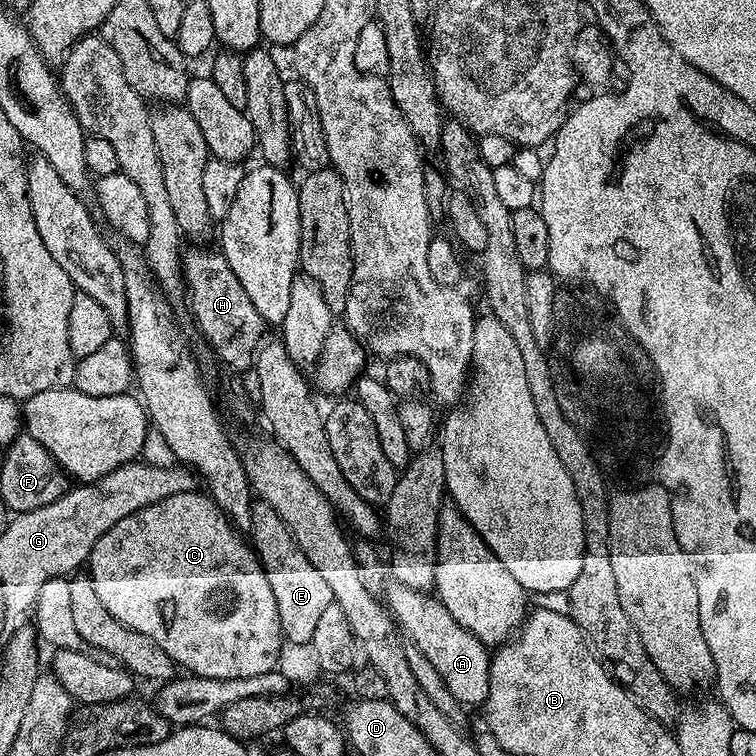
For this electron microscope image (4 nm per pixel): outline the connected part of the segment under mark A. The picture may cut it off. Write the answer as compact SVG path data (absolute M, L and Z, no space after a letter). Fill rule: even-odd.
M389 583L388 600L386 607L392 614L401 633L413 644L426 654L434 667L438 669L438 675L446 681L446 686L454 698L465 706L483 705L490 690L490 663L489 649L470 630L466 630L450 618L450 610L442 606L435 595L428 592L419 592L405 584Z

